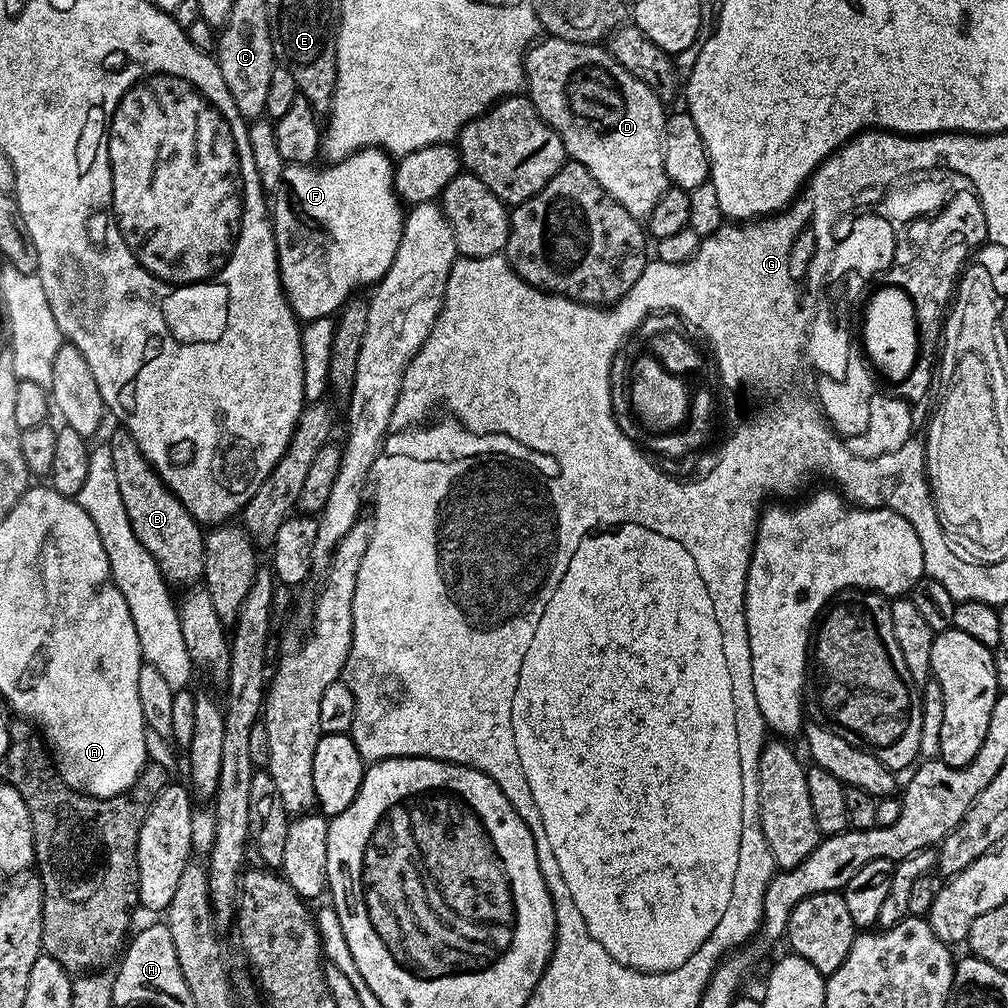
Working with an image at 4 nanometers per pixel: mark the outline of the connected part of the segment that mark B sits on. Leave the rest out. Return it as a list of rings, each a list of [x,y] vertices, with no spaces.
[[[138,450],[131,451],[113,451],[114,474],[111,477],[118,493],[119,507],[126,520],[132,523],[130,532],[137,536],[137,545],[143,547],[145,553],[156,561],[169,585],[199,581],[204,575],[205,533],[201,525],[188,513],[186,506],[182,506],[178,497],[160,481],[160,476],[150,467],[147,458]]]

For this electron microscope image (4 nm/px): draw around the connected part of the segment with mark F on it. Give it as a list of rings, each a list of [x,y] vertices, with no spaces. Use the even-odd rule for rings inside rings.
[[[373,146],[363,147],[344,160],[322,168],[295,162],[285,167],[284,177],[274,192],[276,201],[273,199],[270,204],[270,215],[272,232],[276,236],[280,284],[288,305],[301,321],[322,320],[339,313],[355,288],[363,284],[375,285],[386,270],[390,270],[406,215],[394,183],[394,160],[391,158],[383,147]]]

